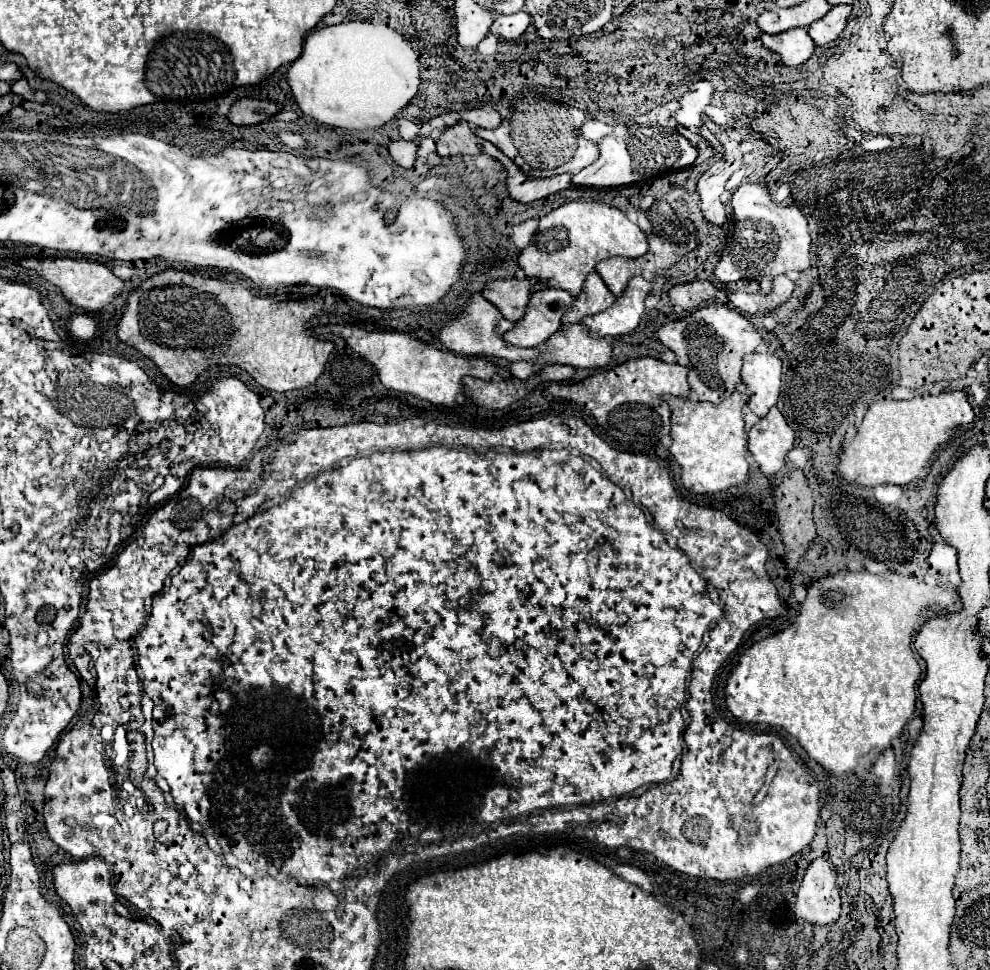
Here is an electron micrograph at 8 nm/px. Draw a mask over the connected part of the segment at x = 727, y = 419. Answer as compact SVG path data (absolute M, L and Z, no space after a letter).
M743 392L729 394L721 404L693 402L691 398L663 396L671 408L671 438L673 444L669 452L681 466L683 486L697 494L719 492L737 486L747 480L749 462L745 458L747 434L743 422Z

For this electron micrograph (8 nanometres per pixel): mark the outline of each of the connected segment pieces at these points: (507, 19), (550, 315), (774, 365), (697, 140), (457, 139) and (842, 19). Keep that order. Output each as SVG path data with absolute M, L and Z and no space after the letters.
M517 12L517 14L509 14L509 16L497 16L493 26L491 26L491 34L503 38L503 40L517 40L525 28L531 24L531 18L527 16L527 12Z
M543 288L539 292L535 292L529 300L529 308L525 310L525 316L521 320L517 320L513 324L513 330L509 330L505 334L505 342L519 346L519 348L539 348L541 344L545 344L545 340L559 330L561 326L561 318L565 314L565 310L573 304L573 296L565 290L557 290L557 288Z
M753 352L745 356L741 366L741 380L747 386L747 406L763 418L771 406L777 404L781 390L781 360L767 352Z
M681 128L681 134L691 142L691 146L697 150L697 160L693 162L693 164L703 164L703 162L707 162L711 156L713 156L713 148L711 148L711 144L705 140L705 138L701 138L699 134L693 134L693 132L689 132L687 128Z
M465 120L457 122L455 126L445 128L437 142L437 154L439 156L463 156L463 154L483 154L481 140L473 134L469 124Z
M841 4L841 6L831 8L821 20L817 20L809 26L809 36L813 38L813 42L817 46L833 42L843 32L849 14L851 14L851 6Z

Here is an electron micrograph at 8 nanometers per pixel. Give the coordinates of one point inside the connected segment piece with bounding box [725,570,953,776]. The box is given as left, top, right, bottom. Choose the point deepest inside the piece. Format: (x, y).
(847, 660)

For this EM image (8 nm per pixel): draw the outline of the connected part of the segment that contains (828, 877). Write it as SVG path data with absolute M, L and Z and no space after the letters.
M815 858L797 892L793 908L795 918L811 924L831 924L841 914L837 870L827 858Z

